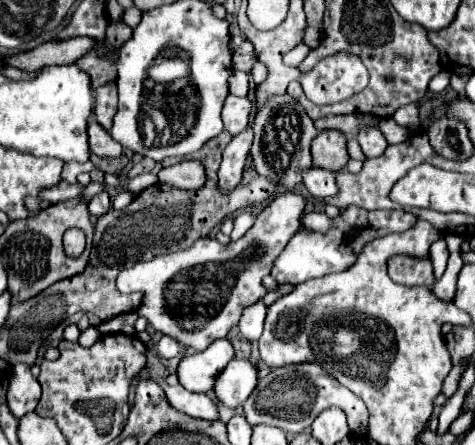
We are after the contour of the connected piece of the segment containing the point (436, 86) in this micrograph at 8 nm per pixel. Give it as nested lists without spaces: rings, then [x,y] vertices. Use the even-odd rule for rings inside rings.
[[[440,72],[436,78],[430,80],[428,90],[430,90],[432,94],[438,94],[438,92],[442,92],[448,84],[450,84],[450,72]]]

